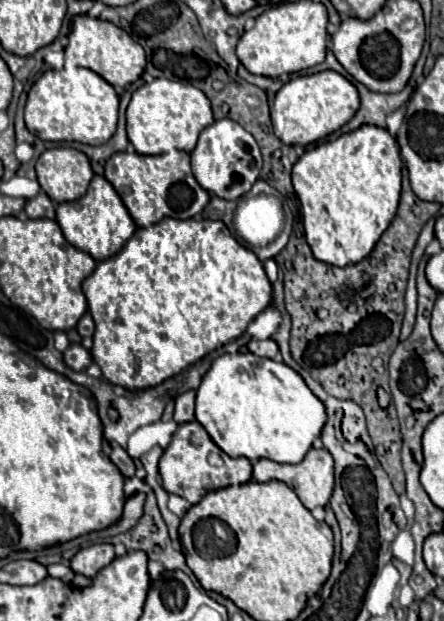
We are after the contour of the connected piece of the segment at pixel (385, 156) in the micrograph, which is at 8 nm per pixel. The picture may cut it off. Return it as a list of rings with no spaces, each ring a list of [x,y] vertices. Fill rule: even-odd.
[[[356,128],[332,142],[304,152],[292,168],[292,184],[300,200],[306,242],[316,260],[348,266],[364,260],[390,226],[400,200],[402,160],[394,136],[386,128]]]

